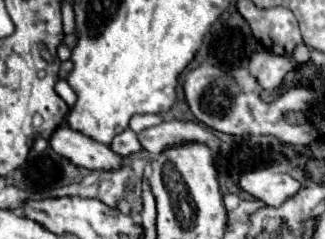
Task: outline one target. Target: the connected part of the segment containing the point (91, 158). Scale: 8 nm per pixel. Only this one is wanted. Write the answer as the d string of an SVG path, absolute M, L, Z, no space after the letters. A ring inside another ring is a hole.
M60 126L52 132L50 146L56 154L88 170L110 172L110 170L120 170L124 164L124 158L112 152L108 146L90 140L88 136L70 130L68 126Z

